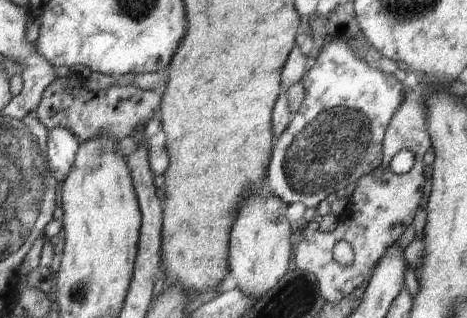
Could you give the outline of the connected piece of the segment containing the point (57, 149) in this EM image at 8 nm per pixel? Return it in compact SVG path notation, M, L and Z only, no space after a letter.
M54 127L48 133L47 155L51 170L50 180L64 181L70 174L81 142L64 127Z

